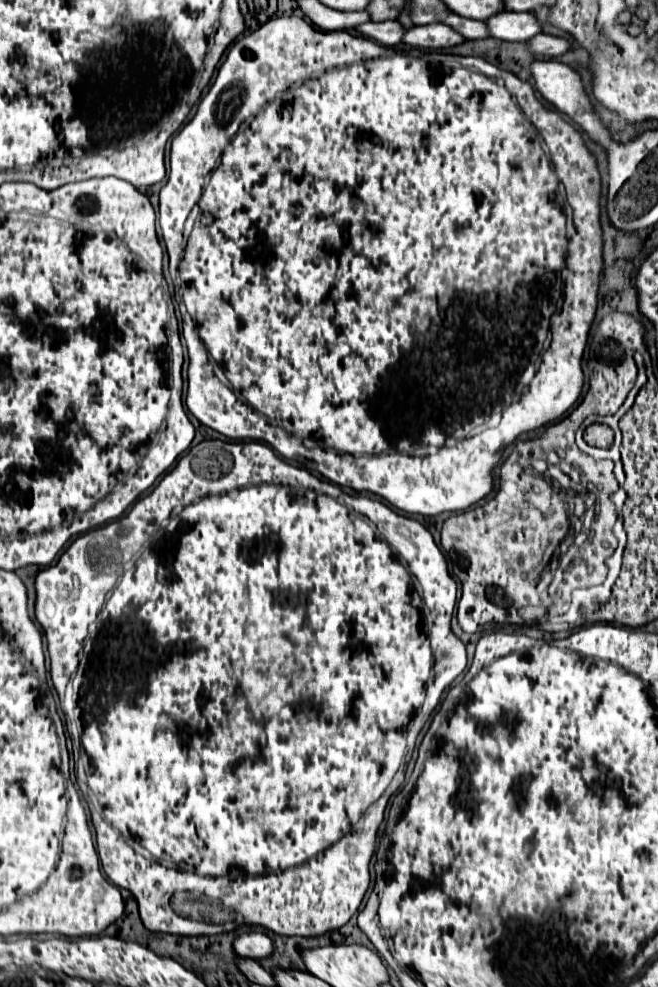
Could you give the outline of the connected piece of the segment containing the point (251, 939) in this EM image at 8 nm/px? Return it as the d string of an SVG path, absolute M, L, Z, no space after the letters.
M249 931L249 933L239 935L235 939L233 947L235 947L237 955L251 957L251 959L263 959L263 957L271 955L271 951L273 951L273 943L263 931Z

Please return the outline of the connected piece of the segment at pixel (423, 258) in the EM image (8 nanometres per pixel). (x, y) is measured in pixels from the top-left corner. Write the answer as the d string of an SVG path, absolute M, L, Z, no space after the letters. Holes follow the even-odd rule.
M277 17L277 19L271 19L271 21L267 21L267 23L265 23L265 25L263 25L263 27L259 27L259 29L257 29L257 31L253 31L253 33L249 33L249 35L245 35L245 37L243 37L243 39L239 39L239 41L237 41L237 43L235 43L235 45L233 45L233 47L231 47L231 49L229 49L229 53L227 53L227 57L225 57L225 61L223 61L223 65L221 65L221 67L219 67L219 71L217 71L217 77L215 77L215 81L213 81L213 85L211 85L211 89L209 89L209 93L207 93L207 95L205 95L205 97L203 97L203 99L201 99L201 103L199 103L199 107L197 107L197 113L195 113L195 117L193 117L193 119L191 119L191 121L189 121L189 123L187 123L187 125L185 125L185 127L183 127L183 129L181 129L181 131L179 131L179 133L177 133L177 135L175 135L175 137L173 137L173 141L171 141L171 167L169 167L169 179L167 179L167 183L165 183L165 185L163 185L163 187L161 187L161 193L159 193L159 225L161 225L161 231L163 231L163 241L165 241L165 245L166 245L166 246L167 246L167 248L166 248L166 249L167 249L167 253L168 253L168 256L169 256L169 271L170 271L170 274L171 274L171 276L172 276L172 277L173 277L173 279L176 279L176 278L177 278L177 277L178 277L178 272L179 272L179 275L181 275L181 279L183 279L183 303L185 303L185 307L187 307L187 311L189 311L189 313L185 313L185 311L183 311L183 313L181 313L181 317L183 317L183 337L185 337L185 343L187 343L187 351L188 351L188 355L189 355L189 368L188 368L188 369L187 369L187 383L189 383L189 389L187 389L187 397L185 397L185 403L187 403L187 409L189 409L189 411L191 411L191 413L193 413L193 415L195 415L195 417L197 417L197 419L199 419L199 421L201 421L201 423L203 423L203 425L207 425L207 427L211 427L211 429L215 429L215 431L219 431L219 433L221 433L221 435L225 435L225 437L229 437L229 439L253 439L253 441L263 441L263 443L267 443L267 445L271 445L271 447L273 447L273 449L275 449L275 451L277 451L277 453L279 453L279 455L281 455L281 457L285 457L285 459L291 459L291 461L297 461L297 463L301 463L301 465L305 465L305 467L307 467L307 469L313 469L313 471L317 471L317 473L319 473L319 475L323 475L323 477L325 477L325 479L329 479L329 481L331 481L331 483L337 483L337 485L341 485L341 487L351 487L351 489L355 489L355 491L369 491L369 493L375 493L375 495L379 495L379 497L383 497L383 499L384 499L384 500L385 500L385 501L387 501L387 503L391 503L391 505L393 505L393 507L395 507L395 508L397 508L397 509L399 509L399 510L401 510L401 511L405 511L405 513L411 513L411 515L439 515L439 513L445 513L445 511L463 511L463 509L467 509L467 507L471 507L471 505L473 505L473 503L477 503L477 501L479 501L479 499L483 499L483 497L485 497L485 495L489 495L489 493L491 493L491 487L493 487L493 479L491 479L491 471L493 471L493 467L495 467L495 465L497 465L497 463L499 463L499 457L501 457L501 453L503 453L503 449L505 449L505 447L507 447L507 445L509 445L509 443L513 443L513 441L515 441L515 439L517 439L517 437L519 437L519 435L521 435L521 433L527 433L527 431L533 431L533 429L537 429L537 427L541 427L541 425L545 425L545 423L549 423L549 421L551 421L551 419L555 419L555 417L561 417L561 415L563 415L563 411L567 411L567 409L569 409L569 407L571 407L571 405L573 405L573 401L575 401L575 399L577 399L577 397L579 397L579 393L581 393L581 387L583 387L583 371L581 371L581 357L583 357L583 349L585 349L585 343L587 343L587 335L589 335L589 327L591 327L591 321L593 321L593 315L595 315L595 309L597 309L597 289L599 289L599 275L601 275L601 265L603 265L603 257L601 257L601 249L603 249L603 239L601 239L601 225L599 225L599 191L601 191L601 179L599 179L599 171L597 171L597 163L595 163L595 157L593 157L593 155L591 155L591 153L589 153L589 151L587 151L587 147L585 147L585 143L583 143L583 139L581 139L581 135L579 135L579 133L577 133L577 131L575 131L575 129L573 129L573 127L571 127L571 125L569 125L569 123L567 123L567 121L565 121L565 119L561 119L561 115L559 115L559 113L557 113L557 111L551 111L551 109L547 109L547 107L543 107L543 105L541 105L541 101L540 101L540 99L539 99L539 97L538 97L538 96L537 96L537 97L536 97L536 93L535 93L535 89L534 89L534 87L533 87L533 86L532 86L532 85L531 85L531 84L530 84L530 83L527 83L527 81L521 81L521 79L517 79L517 77L515 77L515 75L513 75L513 73L511 73L511 72L508 72L508 71L504 71L504 70L501 70L501 69L499 69L499 68L498 68L498 67L497 67L497 66L495 66L495 65L493 65L493 64L491 64L491 63L489 63L489 62L488 62L488 61L486 61L486 60L485 60L485 59L483 59L483 58L481 58L481 57L475 57L475 56L467 56L467 64L466 64L466 58L465 58L465 57L462 57L462 56L455 56L455 55L443 55L443 53L435 53L435 59L433 59L433 55L431 55L431 53L423 53L423 57L421 57L421 55L419 55L419 57L411 57L411 55L391 55L391 57L383 57L383 47L381 47L381 45L377 45L377 43L375 43L375 41L371 41L371 39L369 39L369 38L365 38L365 37L362 37L362 36L357 36L357 35L352 35L352 34L351 34L351 33L347 33L347 31L319 31L319 29L315 29L315 27L313 27L313 25L311 25L311 23L307 23L307 21L305 21L305 19L301 19L301 17ZM497 78L501 78L501 79L503 79L503 81L505 81L505 87L503 87L503 85L497 85L497 83L495 83L495 79L497 79ZM543 141L545 141L545 145L547 145L547 147L549 147L549 155L551 155L551 161L553 161L553 167L555 167L555 171L553 171L553 169L551 169L551 165L549 165L549 161L547 161L547 157L545 157L545 153L543 153ZM207 175L211 175L211 179L209 179L209 183L207 183L207 186L206 186L206 188L205 188L205 189L204 189L204 190L205 190L205 191L203 191L203 183L205 183L205 177L207 177ZM559 181L561 181L561 183L563 183L563 185L565 185L565 191L567 191L567 201L569 201L569 205L571 205L571 209L573 209L573 225L575 225L575 231L577 231L577 235L575 235L575 237L573 237L573 239L571 239L571 241L569 241L569 249L567 249L567 237L565 237L565 223L567 223L567 217L565 217L565 209L563 209L563 207L565 207L565 197L563 197L563 195L561 195L561 193L559 193ZM199 197L201 197L201 203L199 203L199 205L201 205L201 213L199 213L199 217L197 217L197 225L195 225L195 227L193 227L193 231L191 231L191 237L189 237L189 241L187 241L187 247L185 247L185 263L181 263L181 267L179 267L179 264L180 264L180 257L181 257L181 254L182 254L182 253L183 253L183 223L185 223L185 219L187 219L187 215L189 215L189 213L191 213L191 210L192 210L192 209L193 209L193 205L195 205L195 203L197 203L197 201L199 201ZM561 295L563 295L563 305L561 305L561 309L559 309L559 311L555 311L555 309L557 309L557 303L559 303L559 299L561 299ZM549 319L551 319L551 335L553 335L553 339L551 339L551 345L549 345L549 349L547 349L547 351L545 351L545 353L544 353L544 354L542 354L542 357L541 357L541 364L540 364L540 366L539 366L539 369L538 369L538 371L537 371L537 372L536 372L536 374L535 374L535 377L533 377L533 381L531 381L531 383L529 383L529 386L528 386L528 387L527 387L527 389L524 389L524 390L523 390L523 392L522 392L522 393L523 393L523 397L519 397L519 399L515 399L515 401L513 401L513 395L515 395L515 391L517 391L517 389L519 389L519 387L521 387L521 385L519 385L519 383L521 383L521 375L523 375L523 365L521 365L521 359L523 359L523 349L525 349L525 343L545 343L545 337L547 337L547 329L549 329ZM209 355L211 355L211 357L213 357L213 359L215 359L215 363L217 363L217 365L219 365L219 367L221 367L221 369L223 369L223 373L225 373L225 377L227 377L227 381L229 381L229 383L231 383L231 387L233 387L233 389L235 389L235 391L239 391L239 393L241 393L241 397L243 397L243 401L239 401L239 399L237 399L237 395L235 395L235 393L233 393L233 389L231 389L231 387L229 387L229 385L225 385L225 383L223 383L223 381L221 381L221 379L219 379L219 377L217 377L217 375L215 375L215 367L213 367L213 361L211 361L211 357L209 357ZM495 407L501 407L501 419L499 419L499 425L497 425L497 427L487 427L487 423L489 423L489 417L491 417L491 413L493 413L493 411L495 411ZM305 437L311 437L311 439L315 439L315 441L319 441L319 443L323 443L323 445L325 445L325 447L331 447L331 449L335 449L335 451L325 451L325 449L323 449L323 447L315 447L315 449L309 449L309 447L305 447L305 445L303 445L303 439L305 439Z

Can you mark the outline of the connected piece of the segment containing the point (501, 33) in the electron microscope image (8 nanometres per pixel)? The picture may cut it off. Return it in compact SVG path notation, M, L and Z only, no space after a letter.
M501 11L485 19L489 35L501 41L527 41L541 31L539 21L533 13Z

